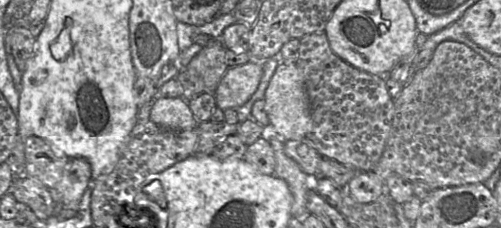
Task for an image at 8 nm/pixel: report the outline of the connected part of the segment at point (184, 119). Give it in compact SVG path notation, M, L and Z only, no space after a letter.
M182 97L159 98L151 107L150 120L155 124L173 130L192 130L198 126L197 119Z

